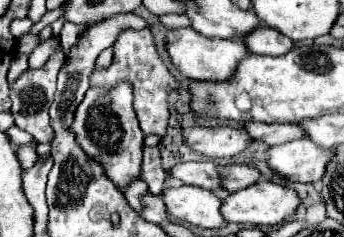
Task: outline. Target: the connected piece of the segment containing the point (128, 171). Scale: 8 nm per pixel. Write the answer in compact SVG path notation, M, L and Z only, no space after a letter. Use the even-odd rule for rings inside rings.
M118 84L112 92L90 88L76 108L70 130L74 130L74 136L82 150L104 168L106 176L116 184L116 188L120 188L120 192L124 192L134 180L140 178L144 132L140 130L136 114L132 110L130 84Z

